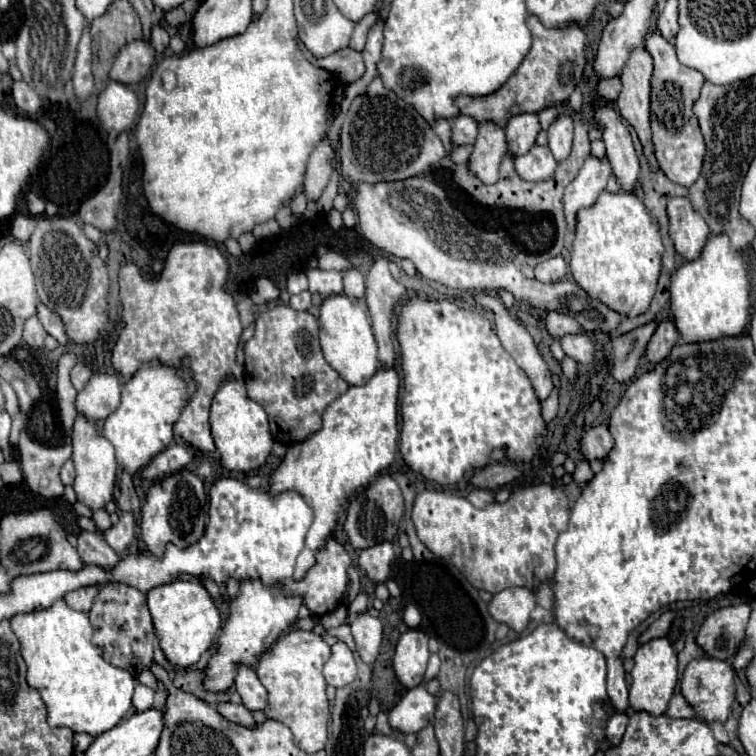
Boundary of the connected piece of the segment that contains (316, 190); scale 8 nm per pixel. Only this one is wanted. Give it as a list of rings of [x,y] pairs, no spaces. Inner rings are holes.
[[[323,137],[323,141],[313,149],[309,163],[307,163],[307,173],[305,173],[305,193],[309,199],[319,199],[323,189],[329,183],[329,177],[333,173],[331,169],[331,161],[333,161],[333,151],[331,145],[327,141],[327,137]]]

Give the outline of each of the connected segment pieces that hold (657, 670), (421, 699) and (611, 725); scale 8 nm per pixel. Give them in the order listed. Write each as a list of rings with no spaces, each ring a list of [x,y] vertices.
[[[655,639],[641,645],[635,653],[635,667],[631,671],[633,683],[629,689],[629,705],[633,711],[645,711],[649,715],[663,715],[673,697],[677,685],[677,653],[667,639]]]
[[[425,685],[409,689],[407,695],[389,711],[387,721],[391,729],[409,735],[419,733],[435,715],[437,699],[427,693]]]
[[[615,713],[609,723],[607,723],[607,731],[605,731],[605,739],[607,739],[607,745],[609,747],[617,747],[623,739],[623,733],[625,733],[625,727],[627,727],[627,721],[629,717],[625,713]]]

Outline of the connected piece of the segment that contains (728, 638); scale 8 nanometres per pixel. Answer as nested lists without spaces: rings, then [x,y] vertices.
[[[749,605],[721,607],[711,613],[701,625],[701,633],[697,633],[697,645],[701,645],[707,657],[721,661],[731,659],[745,637],[749,613]]]

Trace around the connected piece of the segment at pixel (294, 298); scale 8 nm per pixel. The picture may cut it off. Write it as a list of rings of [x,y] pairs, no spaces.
[[[305,291],[305,293],[299,293],[299,295],[291,295],[291,303],[289,303],[293,309],[297,311],[309,311],[313,307],[311,303],[311,293]]]

